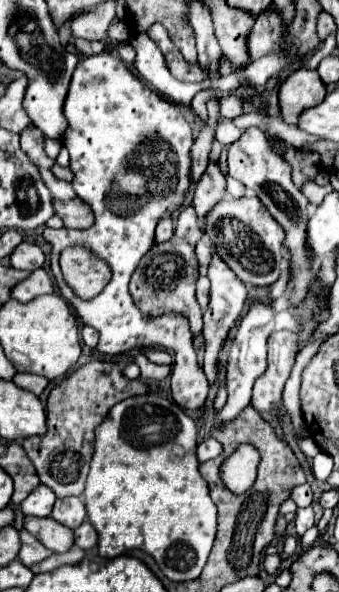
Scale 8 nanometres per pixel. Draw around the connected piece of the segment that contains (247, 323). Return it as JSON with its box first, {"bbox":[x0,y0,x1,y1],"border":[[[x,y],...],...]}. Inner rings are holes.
{"bbox":[213,302,275,428],"border":[[[253,302],[249,312],[241,318],[233,344],[229,348],[229,356],[227,356],[227,392],[229,392],[229,396],[227,396],[225,406],[215,412],[213,428],[225,426],[225,422],[231,422],[233,418],[237,418],[241,414],[241,410],[245,406],[249,406],[253,382],[267,370],[267,338],[273,332],[273,324],[275,324],[275,312],[271,310],[271,306],[261,304],[261,302]]]}

